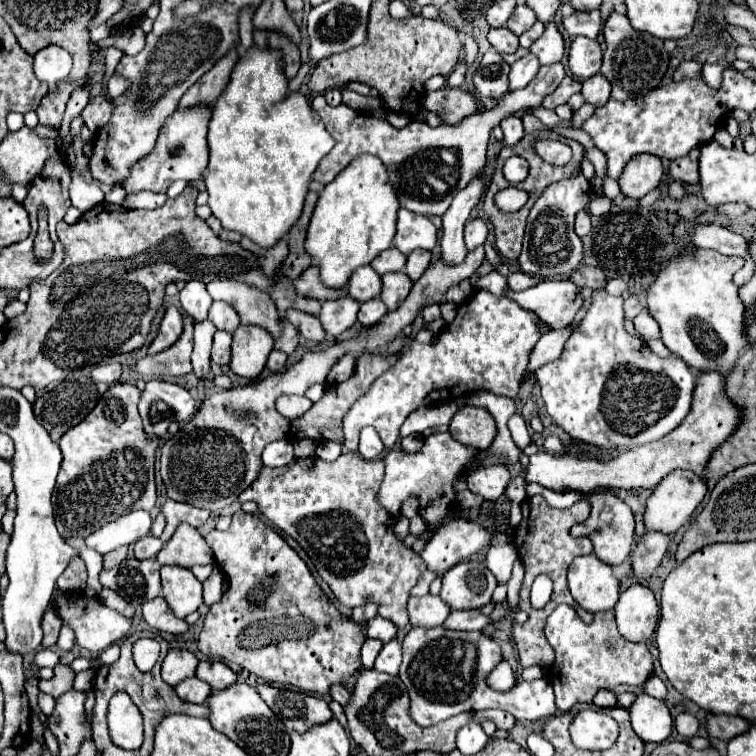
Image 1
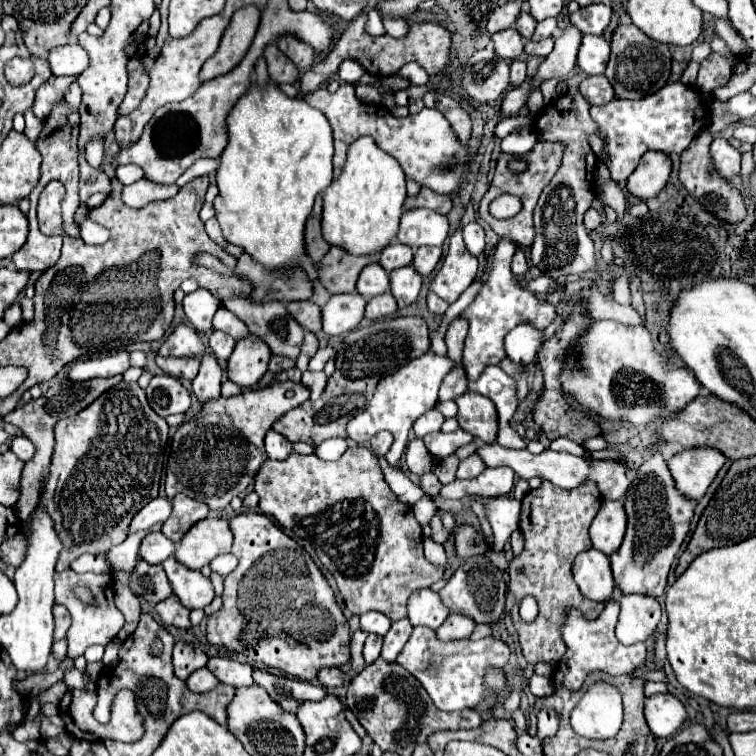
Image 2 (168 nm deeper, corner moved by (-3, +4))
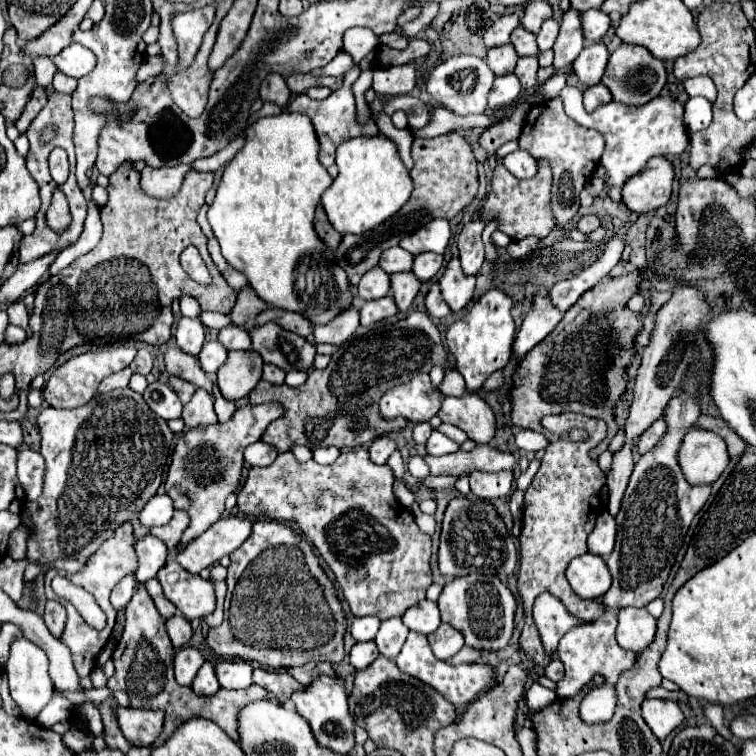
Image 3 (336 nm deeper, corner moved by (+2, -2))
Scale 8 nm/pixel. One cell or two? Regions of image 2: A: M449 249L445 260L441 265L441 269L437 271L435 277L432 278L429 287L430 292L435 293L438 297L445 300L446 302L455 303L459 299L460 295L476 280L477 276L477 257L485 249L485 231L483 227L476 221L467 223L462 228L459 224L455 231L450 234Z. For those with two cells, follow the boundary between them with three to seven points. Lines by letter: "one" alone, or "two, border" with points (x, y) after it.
A: two, border (462, 228), (461, 234), (466, 248), (476, 255)

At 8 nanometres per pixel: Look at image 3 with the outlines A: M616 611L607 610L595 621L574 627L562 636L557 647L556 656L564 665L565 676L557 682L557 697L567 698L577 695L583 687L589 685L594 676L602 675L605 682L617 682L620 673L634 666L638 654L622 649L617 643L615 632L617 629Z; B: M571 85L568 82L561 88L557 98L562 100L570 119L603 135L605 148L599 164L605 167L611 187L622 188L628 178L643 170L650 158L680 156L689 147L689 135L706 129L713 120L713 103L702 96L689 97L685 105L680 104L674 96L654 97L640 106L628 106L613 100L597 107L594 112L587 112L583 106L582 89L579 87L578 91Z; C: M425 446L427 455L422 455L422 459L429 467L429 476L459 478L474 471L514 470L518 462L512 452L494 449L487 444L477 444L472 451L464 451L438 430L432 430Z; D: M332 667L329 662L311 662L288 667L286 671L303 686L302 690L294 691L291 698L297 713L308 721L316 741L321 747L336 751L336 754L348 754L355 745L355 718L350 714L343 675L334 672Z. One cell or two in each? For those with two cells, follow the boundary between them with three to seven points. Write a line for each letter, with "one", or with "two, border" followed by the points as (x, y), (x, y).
A: one
B: two, border (683, 105), (682, 124), (689, 134)
C: two, border (459, 449), (440, 455), (427, 454)
D: two, border (333, 671), (331, 674), (319, 674), (312, 682), (303, 687)

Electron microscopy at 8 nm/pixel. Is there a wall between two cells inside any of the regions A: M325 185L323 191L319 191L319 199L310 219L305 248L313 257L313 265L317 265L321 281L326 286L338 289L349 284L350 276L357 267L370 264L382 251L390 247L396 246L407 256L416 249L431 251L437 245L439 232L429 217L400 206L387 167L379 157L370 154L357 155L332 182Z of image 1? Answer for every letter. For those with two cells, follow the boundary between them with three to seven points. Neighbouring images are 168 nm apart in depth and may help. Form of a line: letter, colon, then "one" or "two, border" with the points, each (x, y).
A: two, border (401, 207), (396, 214), (396, 232), (392, 241), (393, 245)

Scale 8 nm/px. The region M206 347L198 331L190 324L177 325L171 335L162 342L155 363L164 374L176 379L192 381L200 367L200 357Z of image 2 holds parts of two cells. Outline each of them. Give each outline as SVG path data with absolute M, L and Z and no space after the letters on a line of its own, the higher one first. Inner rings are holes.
M190 324L177 325L171 335L162 342L158 355L162 357L192 357L200 359L206 347L198 331Z
M156 355L155 363L164 374L173 376L176 379L187 379L192 381L197 376L200 367L199 358L192 357L162 357Z

